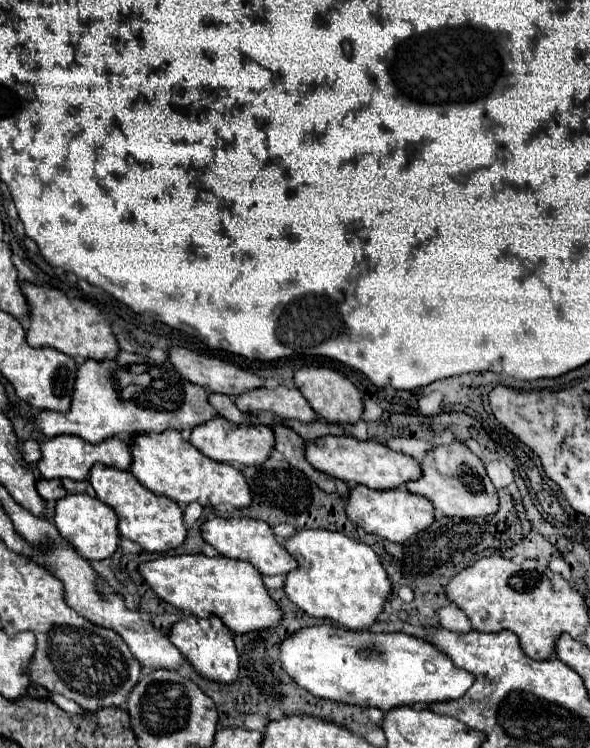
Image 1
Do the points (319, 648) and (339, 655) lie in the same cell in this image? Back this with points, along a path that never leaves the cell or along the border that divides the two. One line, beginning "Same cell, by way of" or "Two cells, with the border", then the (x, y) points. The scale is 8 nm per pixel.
Same cell, by way of (329, 654)

